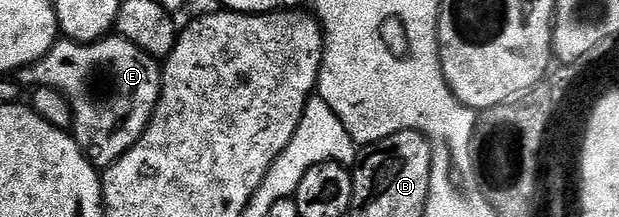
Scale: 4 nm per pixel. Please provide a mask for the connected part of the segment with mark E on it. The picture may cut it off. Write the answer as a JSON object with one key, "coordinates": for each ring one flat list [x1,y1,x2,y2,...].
{"coordinates":[[117,34,107,35,92,44,59,39,48,54,44,54,35,64,21,69,16,80,22,86,31,83,30,85,40,88,55,88,66,96,74,115,72,135,91,164,99,170,105,170,117,162,146,133,162,93,162,69,159,61,140,50,132,41,123,40]]}

